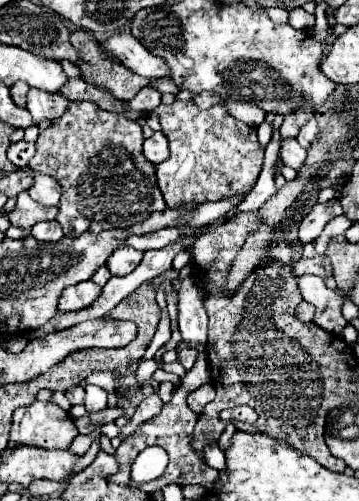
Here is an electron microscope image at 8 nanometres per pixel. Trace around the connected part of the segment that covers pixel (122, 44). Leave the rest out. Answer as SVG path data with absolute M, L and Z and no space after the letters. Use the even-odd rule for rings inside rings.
M126 32L116 34L110 40L106 40L102 46L108 54L118 58L126 68L136 72L138 76L144 76L150 80L170 76L168 64L160 56L154 56L152 52L148 52L132 34L126 34Z

